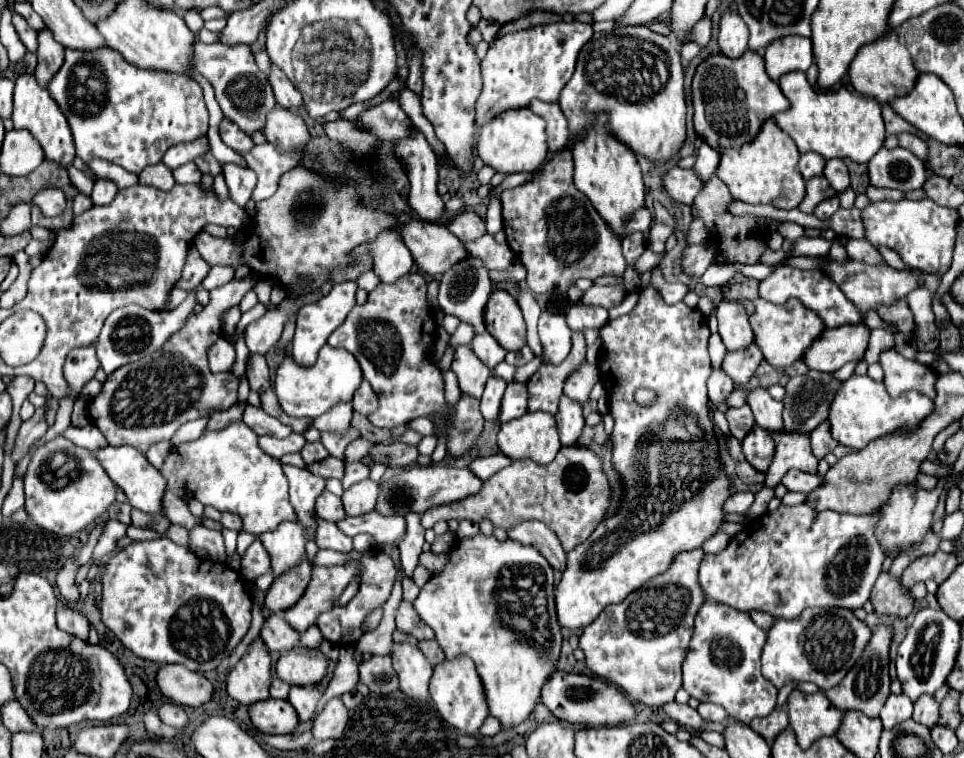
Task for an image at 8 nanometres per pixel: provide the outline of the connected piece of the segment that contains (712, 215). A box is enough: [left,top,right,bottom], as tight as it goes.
[692,175,768,263]

